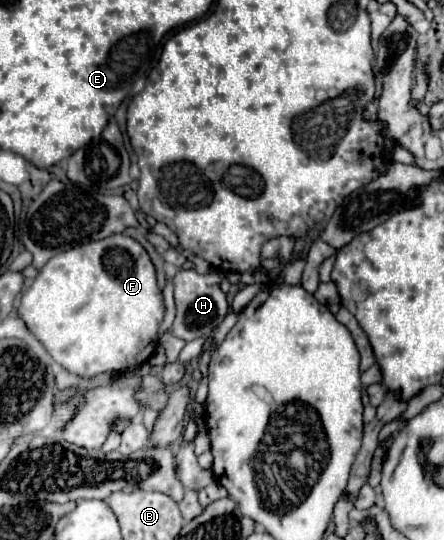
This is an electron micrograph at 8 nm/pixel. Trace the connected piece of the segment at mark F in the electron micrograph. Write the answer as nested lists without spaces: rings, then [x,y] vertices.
[[[119,233],[119,235],[111,235],[107,239],[101,239],[101,241],[91,241],[91,243],[85,243],[85,245],[79,245],[79,247],[73,247],[69,251],[63,251],[59,255],[55,255],[41,271],[39,275],[35,277],[35,281],[31,283],[31,287],[25,289],[23,297],[21,297],[21,303],[17,307],[17,313],[19,317],[23,319],[23,323],[27,325],[27,329],[43,343],[43,347],[49,351],[49,355],[61,365],[65,367],[69,373],[77,375],[77,377],[83,377],[83,379],[93,379],[93,377],[99,377],[103,373],[125,373],[127,369],[133,369],[137,365],[143,365],[145,361],[151,359],[151,355],[155,353],[157,345],[159,345],[159,327],[161,327],[161,321],[163,321],[163,293],[157,285],[157,279],[155,279],[155,267],[147,255],[147,251],[131,237]]]

